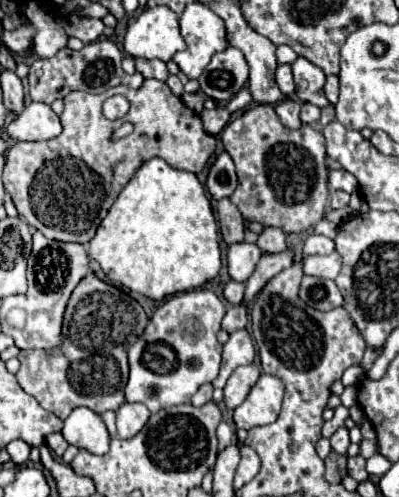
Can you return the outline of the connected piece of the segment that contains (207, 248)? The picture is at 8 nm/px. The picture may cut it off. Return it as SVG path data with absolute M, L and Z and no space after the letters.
M160 157L144 163L122 189L106 219L100 223L94 239L90 241L88 255L100 263L110 283L124 285L154 301L162 301L168 295L196 289L212 281L222 267L222 259L216 219L198 177L190 171L176 171Z

